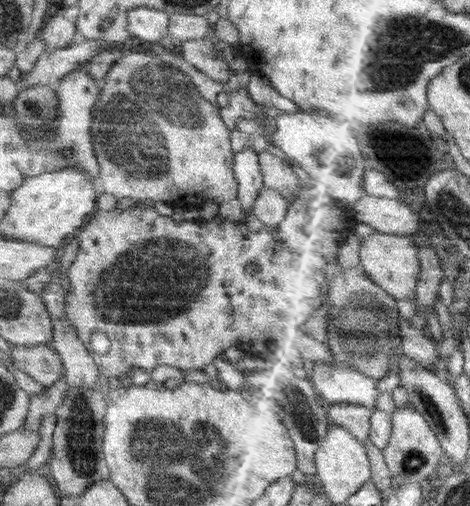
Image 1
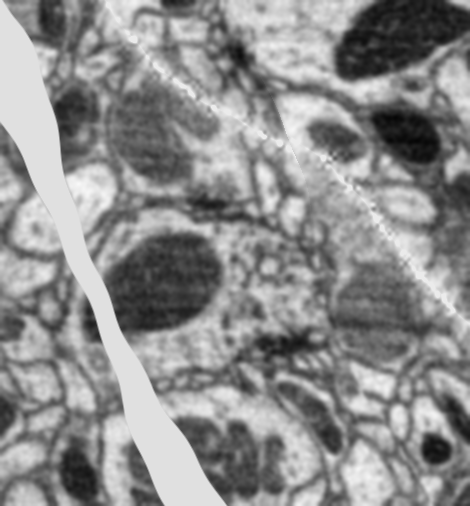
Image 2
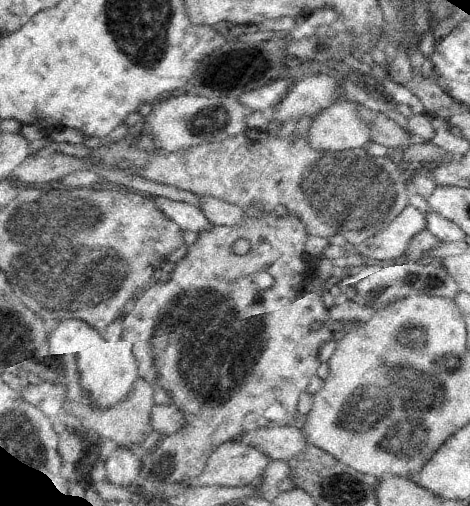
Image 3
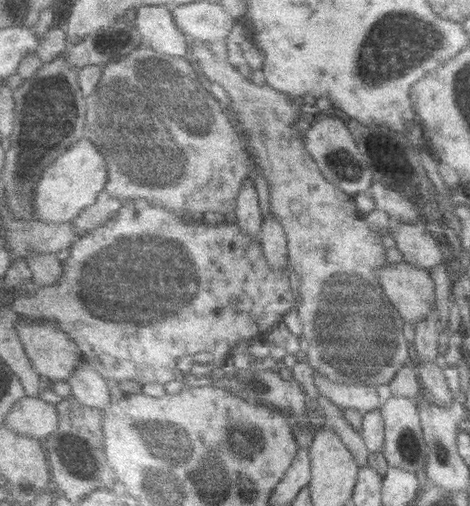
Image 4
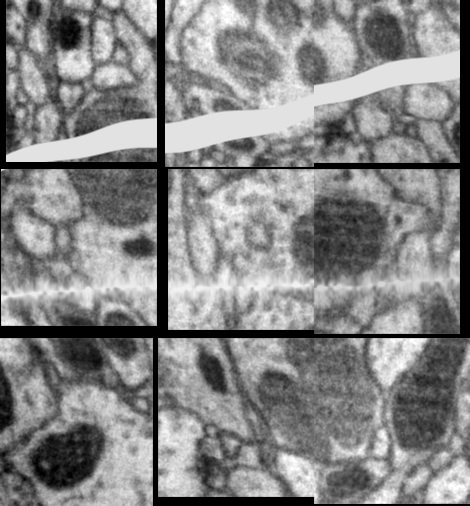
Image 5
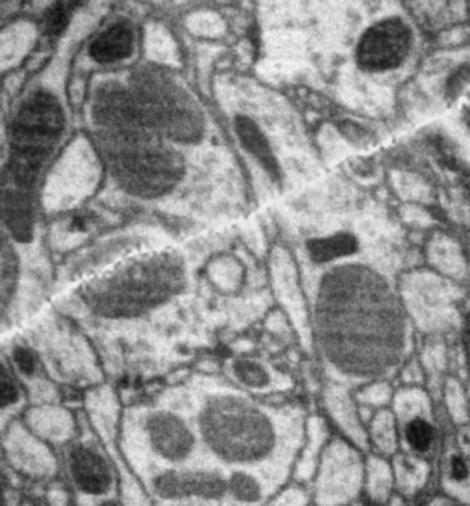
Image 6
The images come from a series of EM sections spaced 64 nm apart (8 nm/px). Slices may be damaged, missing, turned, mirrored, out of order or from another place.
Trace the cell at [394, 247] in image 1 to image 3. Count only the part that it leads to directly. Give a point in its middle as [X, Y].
[339, 126]

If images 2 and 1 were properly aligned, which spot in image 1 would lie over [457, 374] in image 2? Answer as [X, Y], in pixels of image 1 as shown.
[439, 380]

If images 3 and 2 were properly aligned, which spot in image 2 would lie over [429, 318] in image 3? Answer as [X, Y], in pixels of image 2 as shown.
[295, 446]

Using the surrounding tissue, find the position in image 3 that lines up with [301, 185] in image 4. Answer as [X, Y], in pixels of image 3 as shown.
[207, 166]

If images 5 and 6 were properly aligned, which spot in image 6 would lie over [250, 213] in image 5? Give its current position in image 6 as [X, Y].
[235, 294]

